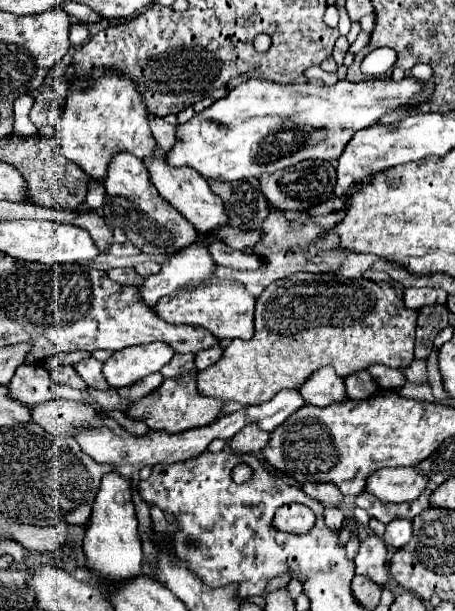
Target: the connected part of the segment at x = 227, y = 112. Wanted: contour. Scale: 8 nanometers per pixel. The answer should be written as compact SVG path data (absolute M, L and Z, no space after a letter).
M406 76L402 80L370 78L358 84L338 80L334 86L310 86L296 82L290 86L274 86L274 82L250 80L236 86L226 98L216 100L210 108L196 112L192 120L176 128L176 144L164 156L170 166L190 166L206 180L236 182L242 178L258 178L260 174L272 174L300 160L336 160L342 154L346 142L364 128L376 126L380 118L398 108L414 108L428 102L432 96L426 92L426 82Z

